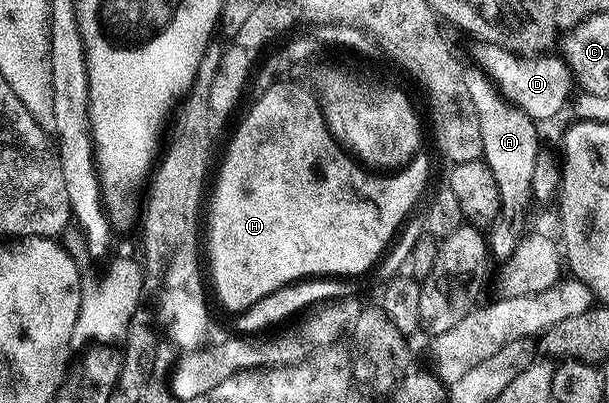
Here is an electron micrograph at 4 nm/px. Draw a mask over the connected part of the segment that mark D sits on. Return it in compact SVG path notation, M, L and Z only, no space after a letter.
M479 43L475 45L475 57L479 60L478 68L486 73L507 100L512 101L518 109L523 109L536 123L544 123L555 117L563 108L568 108L572 96L573 74L559 55L536 55L520 57L496 45Z

